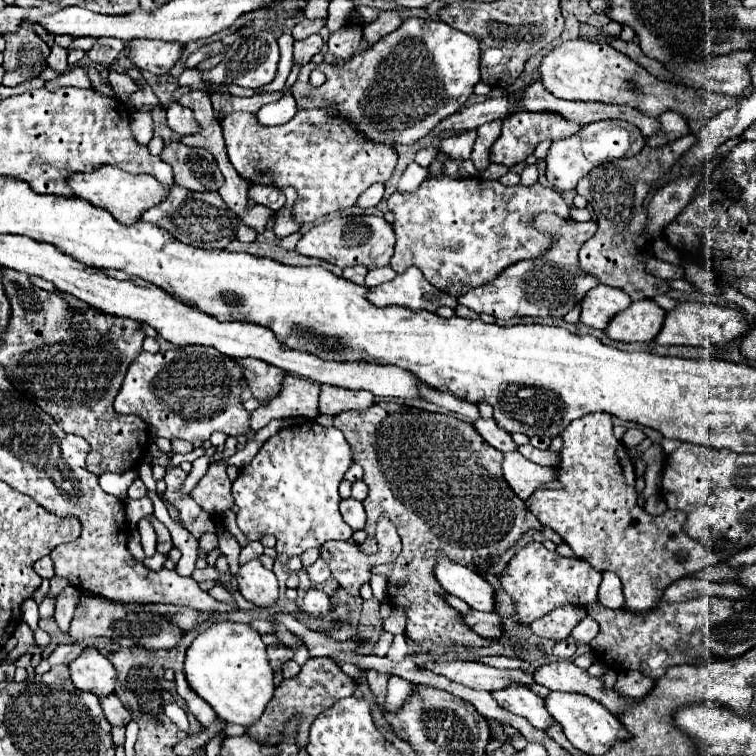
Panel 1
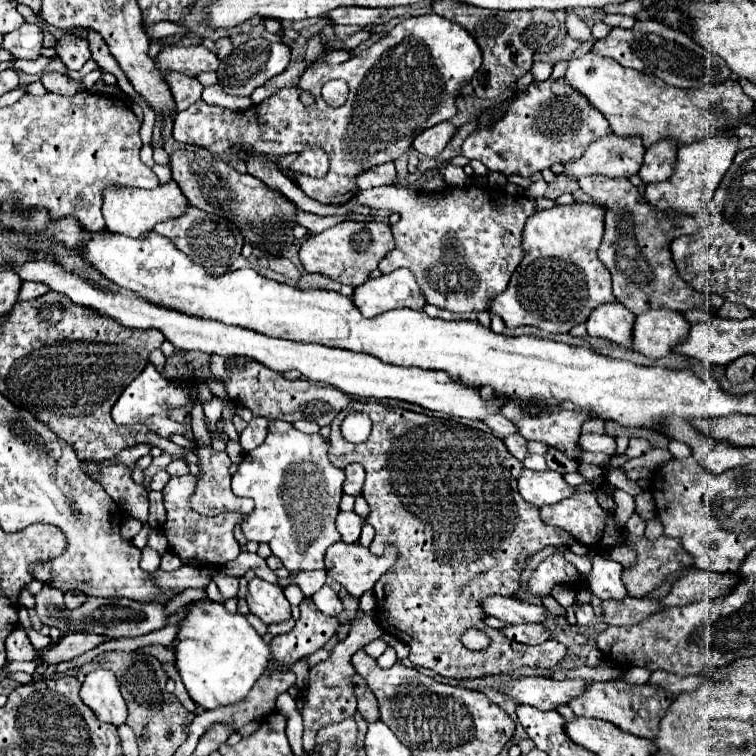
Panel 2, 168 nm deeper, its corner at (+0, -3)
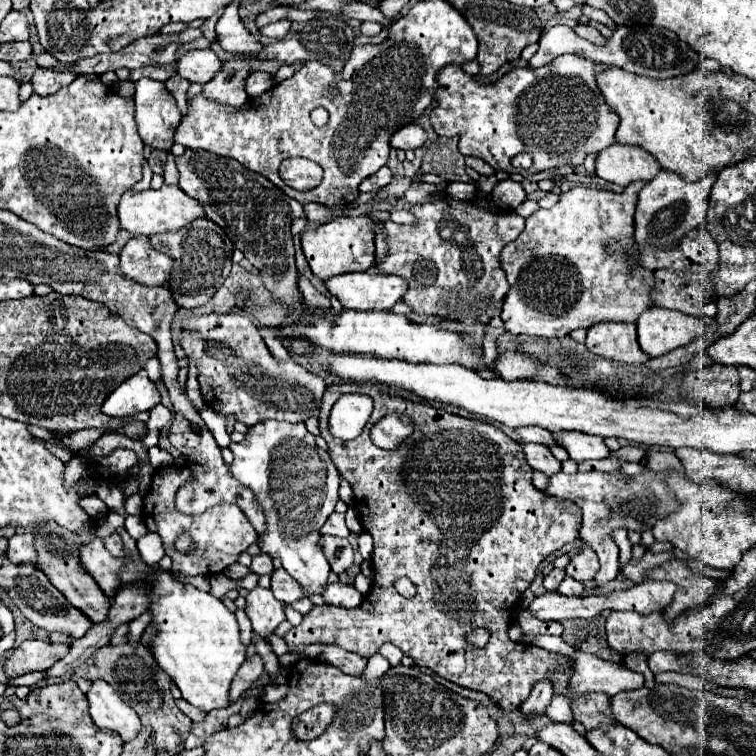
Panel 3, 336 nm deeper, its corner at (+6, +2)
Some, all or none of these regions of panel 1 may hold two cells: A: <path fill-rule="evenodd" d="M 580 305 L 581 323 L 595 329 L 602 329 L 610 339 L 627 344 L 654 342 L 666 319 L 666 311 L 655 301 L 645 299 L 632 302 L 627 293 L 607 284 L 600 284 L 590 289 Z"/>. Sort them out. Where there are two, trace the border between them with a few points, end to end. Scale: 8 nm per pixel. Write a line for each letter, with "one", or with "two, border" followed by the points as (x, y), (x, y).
A: two, border (631, 301), (630, 305), (621, 310), (604, 330)

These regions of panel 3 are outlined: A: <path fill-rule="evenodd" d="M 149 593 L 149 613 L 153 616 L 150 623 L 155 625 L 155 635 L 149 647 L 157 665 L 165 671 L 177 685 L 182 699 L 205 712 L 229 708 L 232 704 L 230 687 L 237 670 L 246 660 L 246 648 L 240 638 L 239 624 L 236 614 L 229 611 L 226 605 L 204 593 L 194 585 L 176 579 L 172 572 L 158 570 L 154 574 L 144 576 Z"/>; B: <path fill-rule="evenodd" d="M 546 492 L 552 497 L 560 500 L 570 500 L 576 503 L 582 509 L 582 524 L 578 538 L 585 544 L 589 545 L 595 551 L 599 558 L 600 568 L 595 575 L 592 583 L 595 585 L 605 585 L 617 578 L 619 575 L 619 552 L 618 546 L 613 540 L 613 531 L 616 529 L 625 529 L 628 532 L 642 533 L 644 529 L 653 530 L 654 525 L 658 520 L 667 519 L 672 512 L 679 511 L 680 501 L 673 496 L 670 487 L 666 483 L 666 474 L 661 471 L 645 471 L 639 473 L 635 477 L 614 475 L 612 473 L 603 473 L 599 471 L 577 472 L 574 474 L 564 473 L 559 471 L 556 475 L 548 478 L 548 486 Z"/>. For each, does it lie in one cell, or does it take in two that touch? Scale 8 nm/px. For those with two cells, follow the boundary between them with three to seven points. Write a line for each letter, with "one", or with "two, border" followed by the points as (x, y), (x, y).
A: one
B: one

